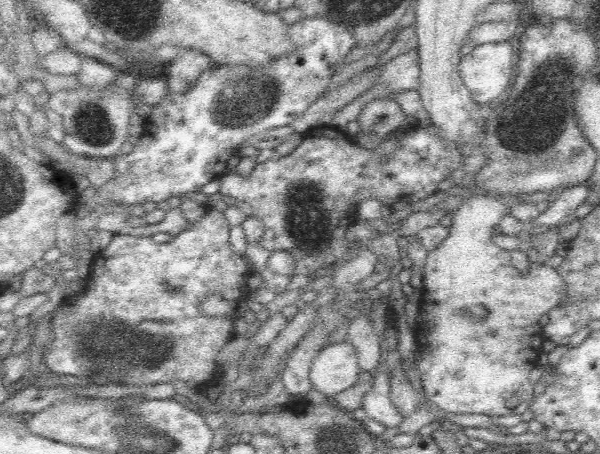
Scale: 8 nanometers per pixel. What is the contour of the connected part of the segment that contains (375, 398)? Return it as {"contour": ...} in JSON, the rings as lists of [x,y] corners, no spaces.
{"contour":[[[385,363],[378,368],[371,390],[363,396],[361,408],[365,410],[367,418],[381,422],[386,428],[399,427],[404,418],[395,410],[390,399],[391,372]]]}

